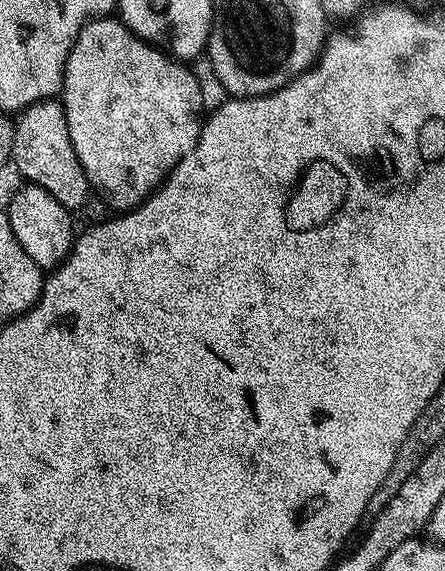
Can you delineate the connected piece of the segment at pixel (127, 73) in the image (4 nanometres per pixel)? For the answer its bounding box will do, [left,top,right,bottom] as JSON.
[62,17,204,213]

